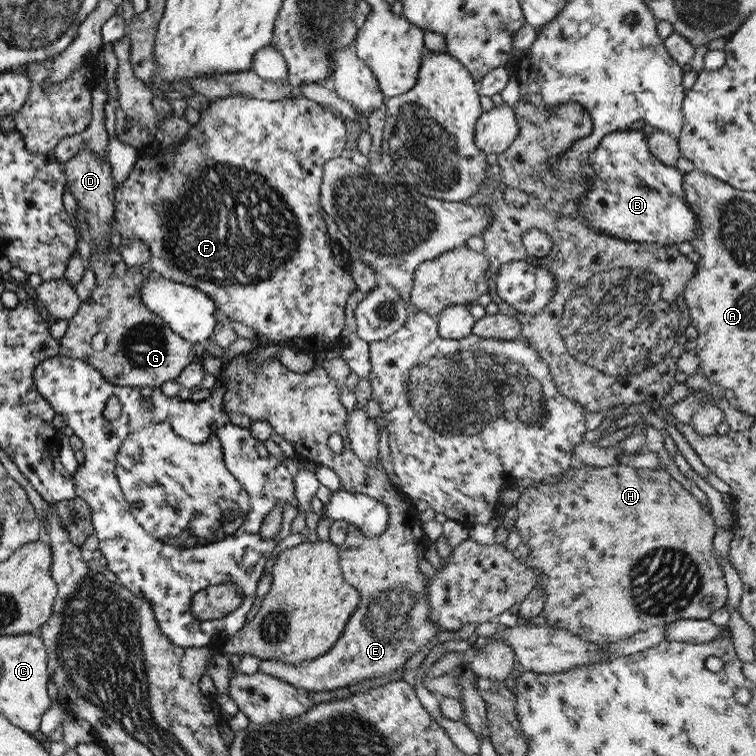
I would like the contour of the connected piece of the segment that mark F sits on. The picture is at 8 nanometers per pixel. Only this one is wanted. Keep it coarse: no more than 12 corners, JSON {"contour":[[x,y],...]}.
{"contour":[[212,99],[137,150],[110,229],[257,339],[323,352],[354,289],[321,219],[348,127]]}

